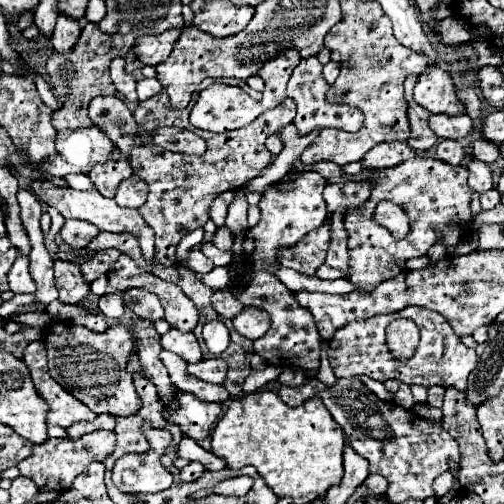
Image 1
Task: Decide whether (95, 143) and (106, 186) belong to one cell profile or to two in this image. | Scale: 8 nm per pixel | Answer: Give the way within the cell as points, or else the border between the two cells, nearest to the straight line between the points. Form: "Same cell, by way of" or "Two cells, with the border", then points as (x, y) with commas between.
Two cells, with the border (87, 174), (97, 163), (106, 163), (107, 159), (109, 158), (109, 155), (113, 155), (116, 148)

